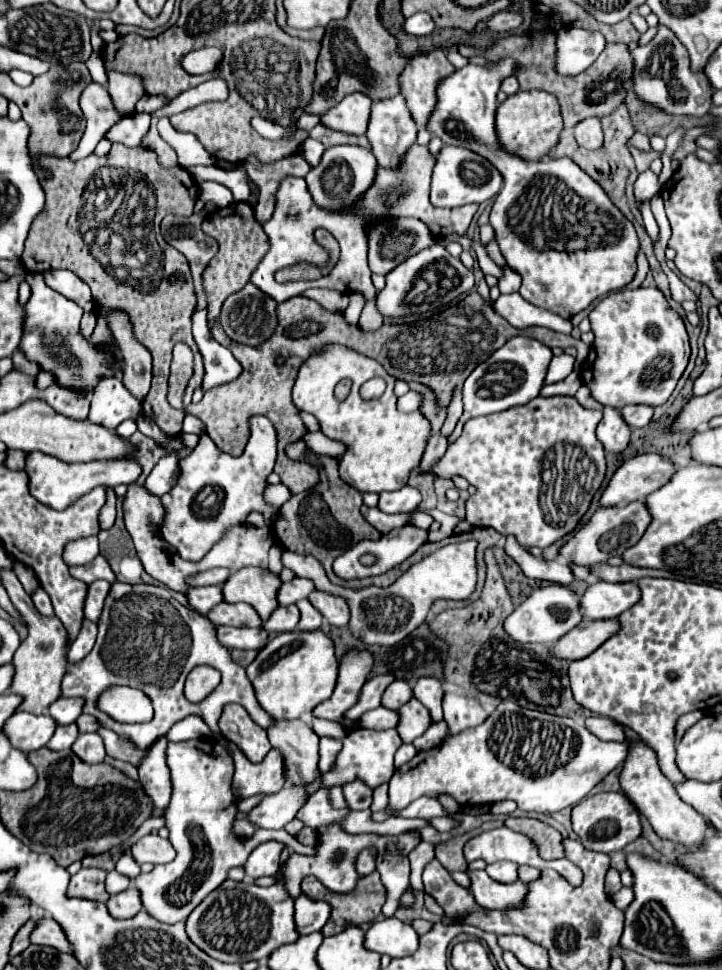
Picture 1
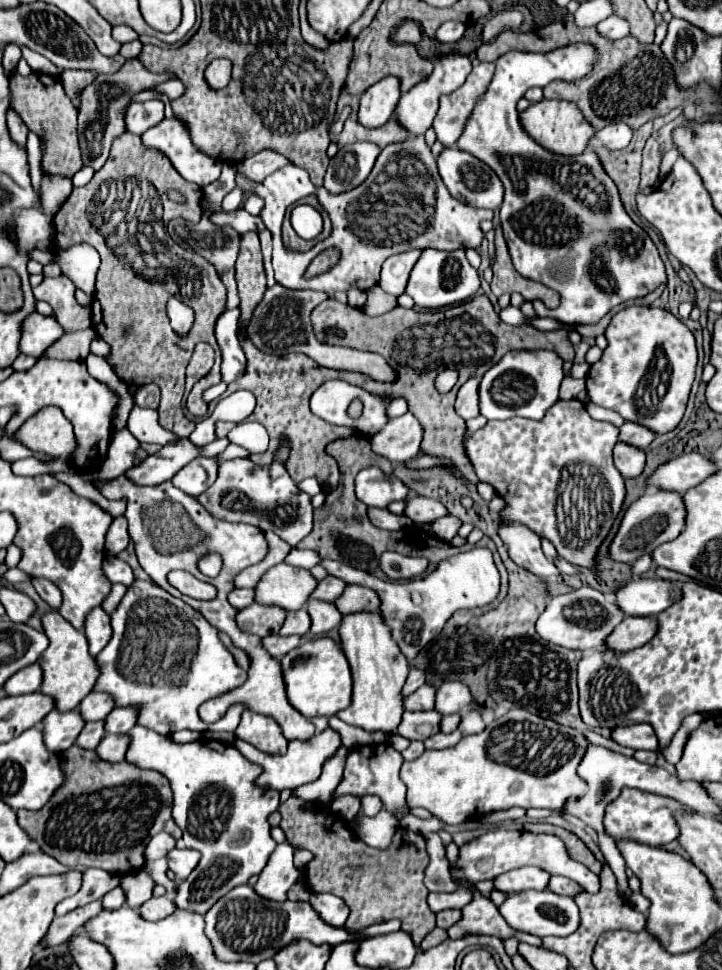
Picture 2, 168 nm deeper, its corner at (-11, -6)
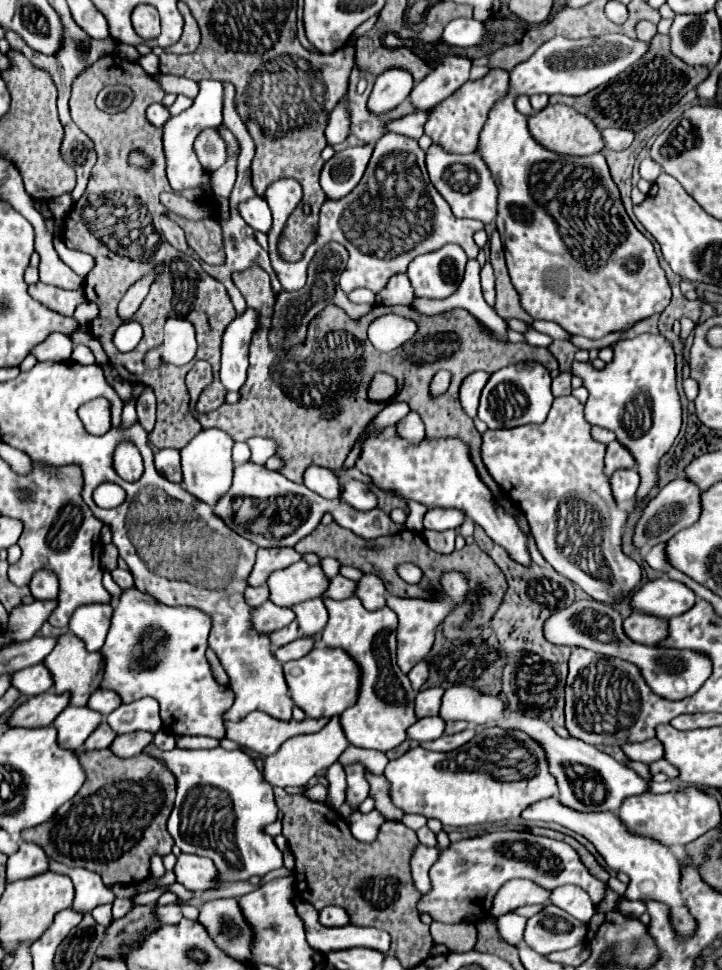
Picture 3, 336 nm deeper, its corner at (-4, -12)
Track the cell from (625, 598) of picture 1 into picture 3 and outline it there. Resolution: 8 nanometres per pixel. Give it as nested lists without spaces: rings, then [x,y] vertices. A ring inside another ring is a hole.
[[[668,578],[650,580],[630,596],[630,608],[634,612],[650,614],[664,620],[686,612],[688,608],[692,608],[694,602],[696,594],[690,588]]]

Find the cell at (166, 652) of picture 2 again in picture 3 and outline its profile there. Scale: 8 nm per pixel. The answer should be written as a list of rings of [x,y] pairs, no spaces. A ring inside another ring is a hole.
[[[138,588],[124,590],[120,600],[114,604],[112,626],[108,630],[106,644],[100,650],[100,654],[104,656],[104,678],[100,688],[114,690],[122,698],[122,704],[130,704],[146,696],[156,698],[160,704],[162,728],[166,732],[172,732],[174,736],[202,734],[212,738],[224,738],[226,728],[222,712],[228,710],[234,702],[234,692],[230,686],[216,682],[212,666],[206,660],[210,626],[212,624],[208,616],[204,616],[204,612],[196,612],[196,608],[170,608],[166,604],[160,604],[156,598],[140,592]]]

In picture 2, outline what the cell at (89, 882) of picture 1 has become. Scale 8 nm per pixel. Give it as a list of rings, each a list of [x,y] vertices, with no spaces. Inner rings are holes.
[[[97,900],[97,902],[91,902],[91,904],[87,904],[87,906],[81,906],[81,908],[73,910],[73,912],[69,912],[69,914],[65,914],[65,916],[61,916],[61,918],[55,918],[55,920],[51,922],[51,926],[49,926],[45,946],[55,946],[55,944],[65,942],[79,926],[83,926],[87,920],[95,918],[101,910],[103,910],[103,906],[101,906],[101,902]]]

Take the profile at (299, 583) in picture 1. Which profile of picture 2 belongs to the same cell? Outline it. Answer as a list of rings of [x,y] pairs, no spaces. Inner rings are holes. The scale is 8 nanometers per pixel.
[[[327,576],[325,580],[319,582],[317,590],[311,594],[311,598],[317,598],[317,600],[325,600],[325,602],[335,602],[343,590],[345,590],[345,582],[341,578],[335,578],[335,576]]]

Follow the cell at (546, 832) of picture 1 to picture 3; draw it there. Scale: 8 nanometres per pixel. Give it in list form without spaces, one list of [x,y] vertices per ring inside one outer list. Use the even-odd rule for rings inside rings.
[[[530,828],[530,832],[532,834],[540,834],[540,836],[546,836],[546,838],[554,838],[554,840],[562,840],[562,842],[566,842],[566,844],[570,844],[578,854],[580,854],[580,860],[584,860],[584,866],[588,868],[588,872],[594,876],[594,878],[598,878],[598,880],[602,880],[602,882],[608,882],[608,872],[594,860],[594,856],[580,844],[580,842],[576,842],[574,838],[570,838],[570,836],[566,836],[566,834],[560,834],[560,832],[554,832],[554,830],[544,830],[544,828]]]

